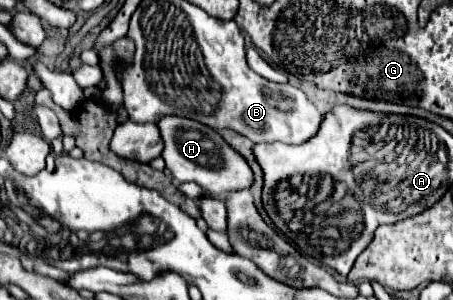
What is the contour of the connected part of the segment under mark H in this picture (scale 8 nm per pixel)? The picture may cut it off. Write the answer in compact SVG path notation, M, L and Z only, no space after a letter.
M163 115L157 121L157 127L161 133L161 141L165 145L161 157L165 159L165 167L171 171L173 179L193 181L201 189L217 197L229 191L247 189L253 183L253 173L245 163L245 159L239 153L235 153L215 129L205 127L193 119L175 117L175 115Z

